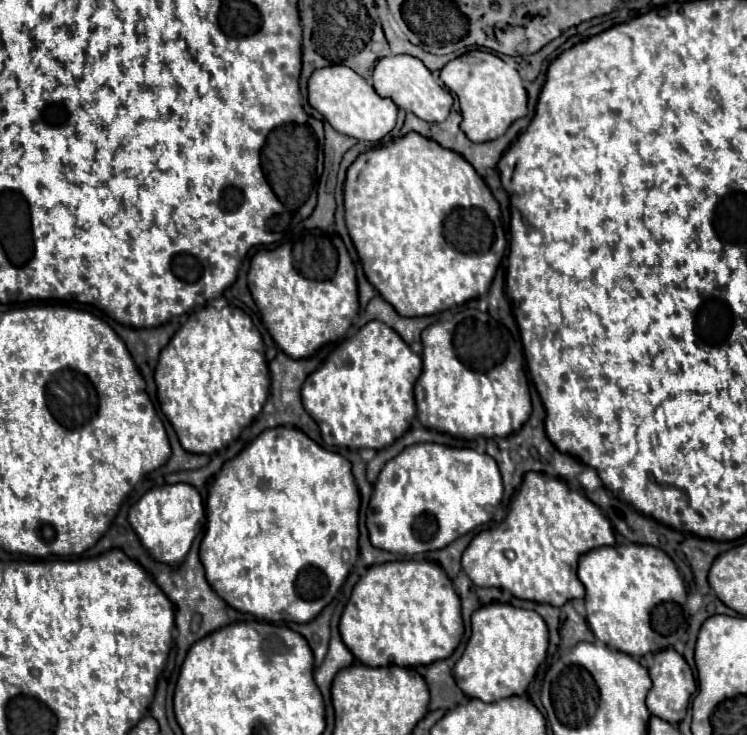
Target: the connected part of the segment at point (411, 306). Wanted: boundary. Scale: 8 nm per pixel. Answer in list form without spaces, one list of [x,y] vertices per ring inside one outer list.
[[[407,133],[401,139],[391,141],[385,147],[373,147],[365,153],[361,153],[351,167],[347,169],[347,181],[345,181],[345,221],[347,221],[347,229],[349,235],[355,243],[355,249],[361,257],[365,275],[369,279],[369,283],[381,293],[381,297],[391,303],[395,307],[395,311],[403,317],[421,317],[421,315],[433,315],[437,311],[445,311],[451,309],[455,305],[461,305],[473,297],[481,297],[487,293],[493,275],[497,271],[497,265],[505,253],[505,237],[503,237],[503,229],[501,229],[501,209],[497,199],[493,197],[493,193],[489,191],[489,187],[485,185],[485,181],[475,173],[475,169],[471,167],[471,163],[467,163],[459,153],[451,151],[451,149],[443,149],[437,141],[431,141],[419,133]]]

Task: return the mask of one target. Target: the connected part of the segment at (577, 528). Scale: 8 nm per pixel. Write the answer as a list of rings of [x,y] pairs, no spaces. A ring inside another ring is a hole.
[[[527,473],[503,525],[471,539],[463,553],[463,569],[479,587],[499,587],[519,599],[563,605],[585,595],[577,577],[579,555],[613,543],[611,521],[583,491],[545,473]]]

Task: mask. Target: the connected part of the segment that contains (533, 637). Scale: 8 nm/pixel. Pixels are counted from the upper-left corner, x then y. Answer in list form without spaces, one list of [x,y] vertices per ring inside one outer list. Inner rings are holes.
[[[489,603],[471,615],[471,637],[463,657],[455,663],[453,675],[467,697],[485,703],[511,695],[525,695],[537,675],[549,645],[549,629],[535,611],[519,609],[509,603]]]

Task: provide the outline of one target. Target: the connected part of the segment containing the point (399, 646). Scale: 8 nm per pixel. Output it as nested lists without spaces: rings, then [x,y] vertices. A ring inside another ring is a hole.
[[[391,561],[373,565],[357,581],[339,631],[351,653],[369,667],[417,667],[449,657],[463,637],[459,595],[439,563]]]

